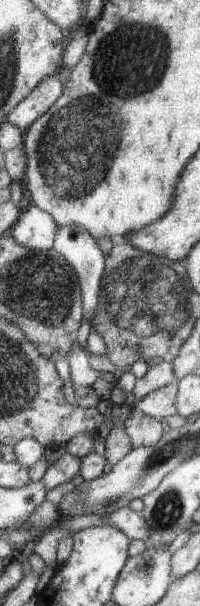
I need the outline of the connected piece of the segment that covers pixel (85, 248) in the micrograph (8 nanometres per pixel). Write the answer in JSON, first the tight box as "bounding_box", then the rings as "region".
{"bounding_box":[53,225,106,322],"region":[[[57,225],[56,238],[53,248],[62,258],[71,265],[76,273],[82,293],[82,306],[86,321],[92,322],[94,315],[100,309],[100,291],[102,291],[102,275],[106,266],[105,254],[101,251],[98,242],[86,229],[76,225]]]}

